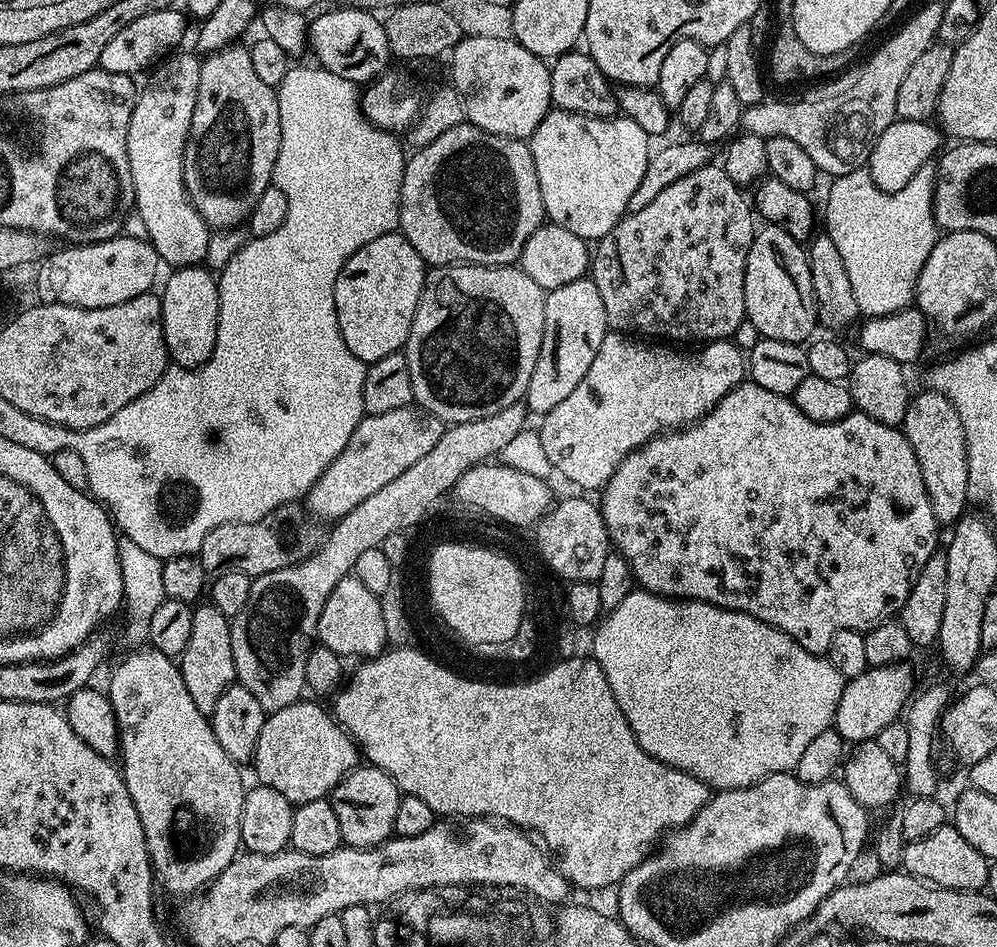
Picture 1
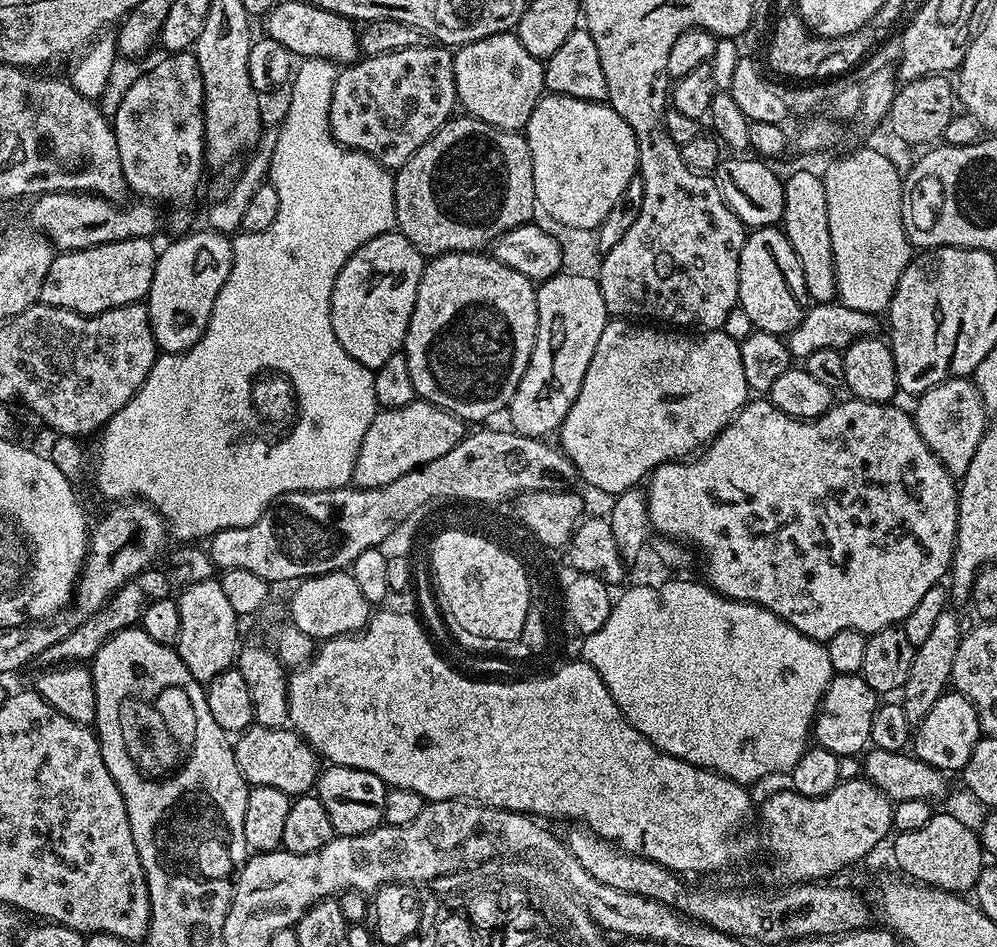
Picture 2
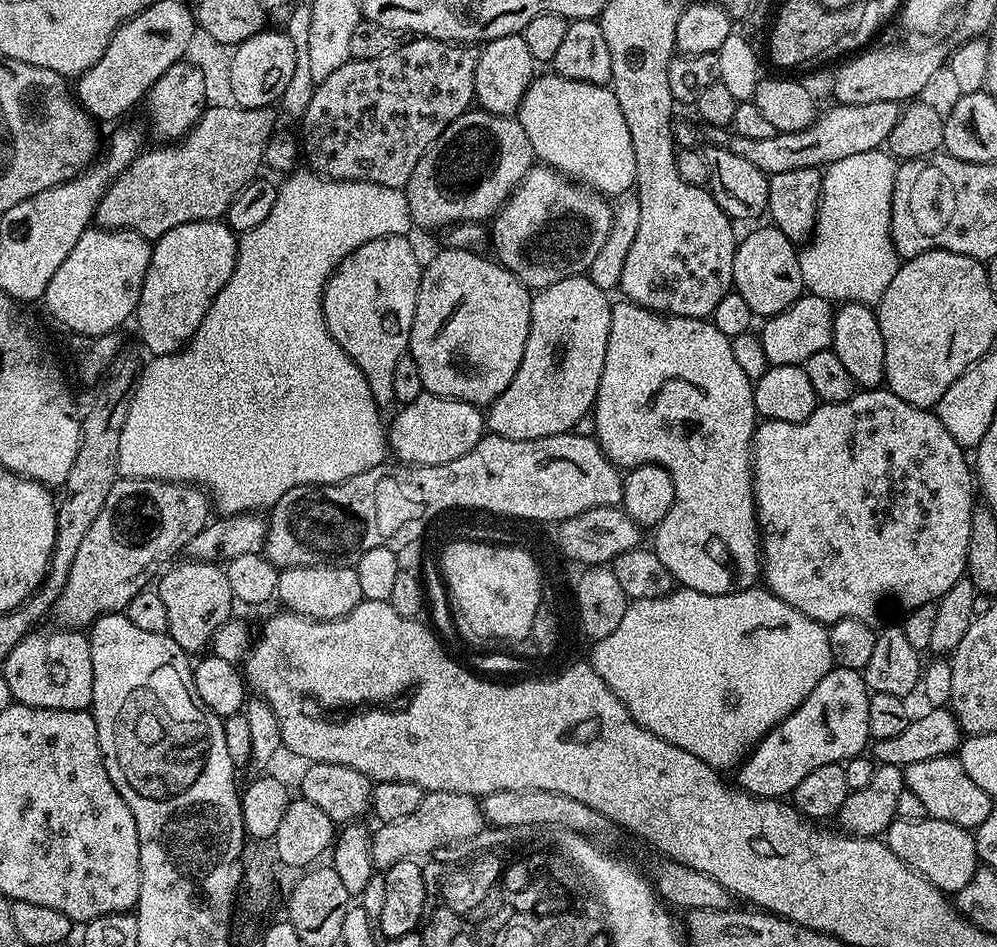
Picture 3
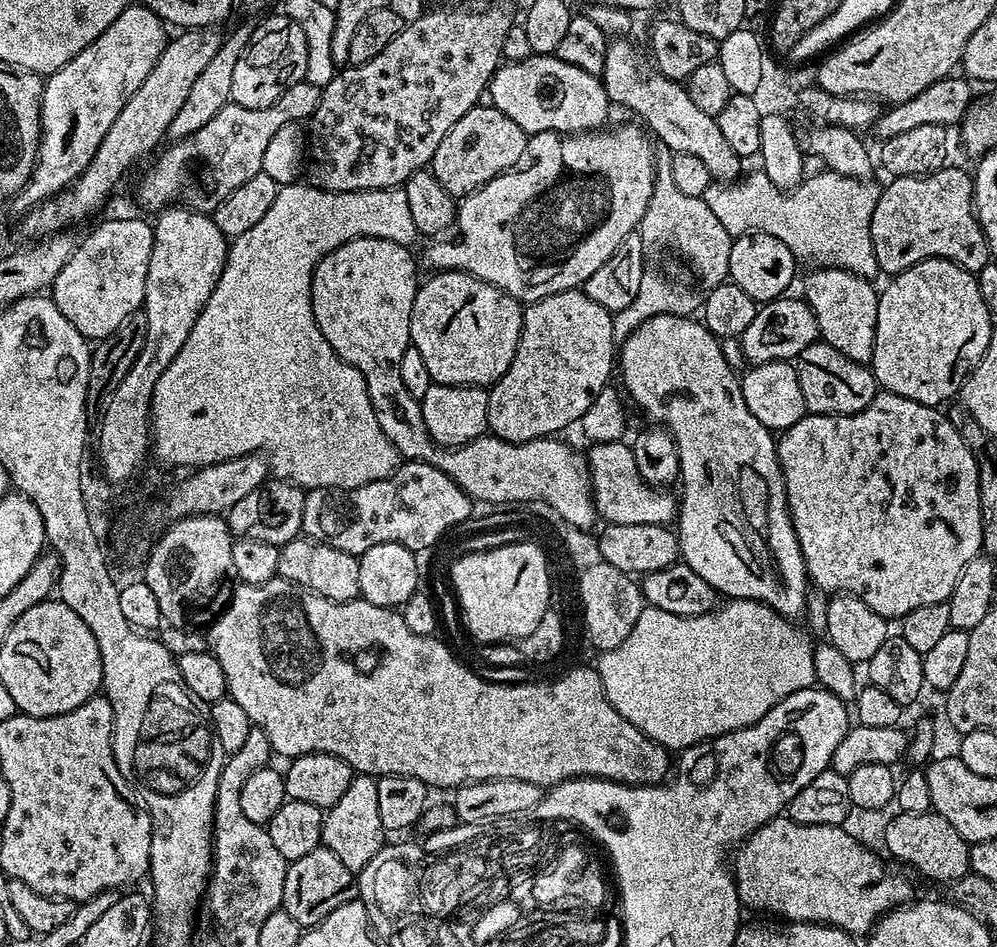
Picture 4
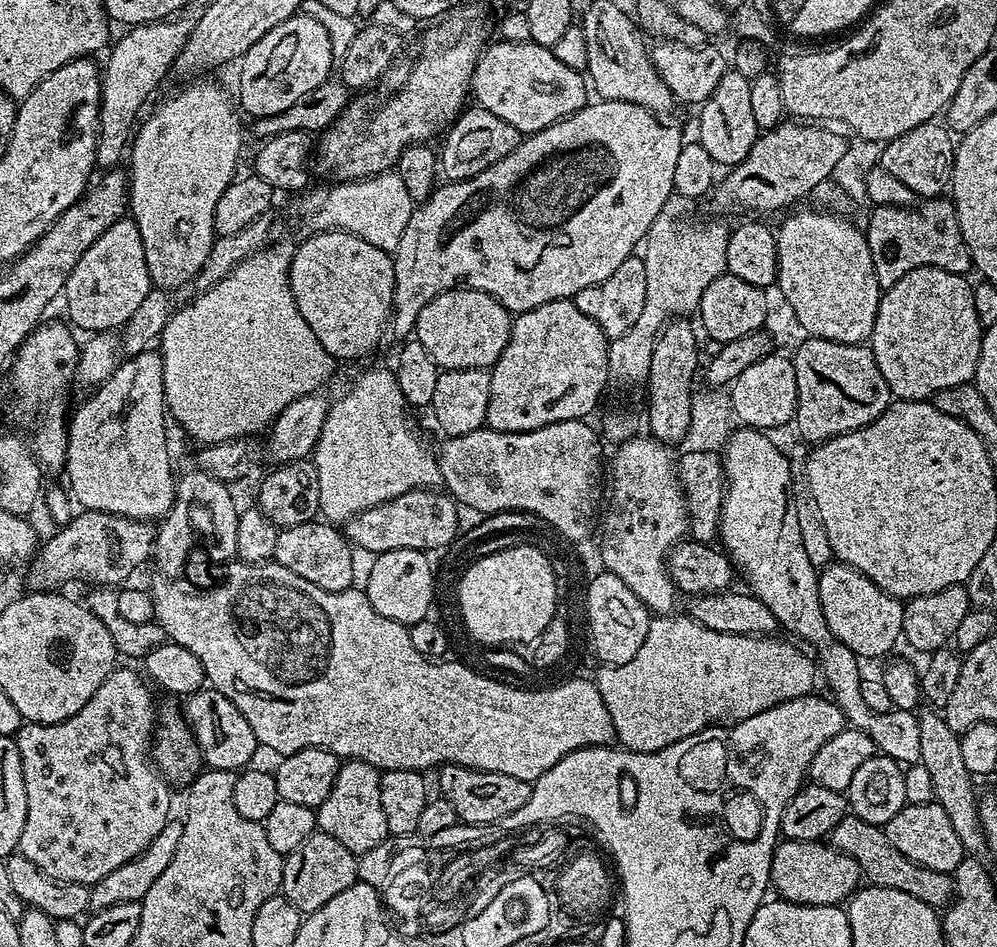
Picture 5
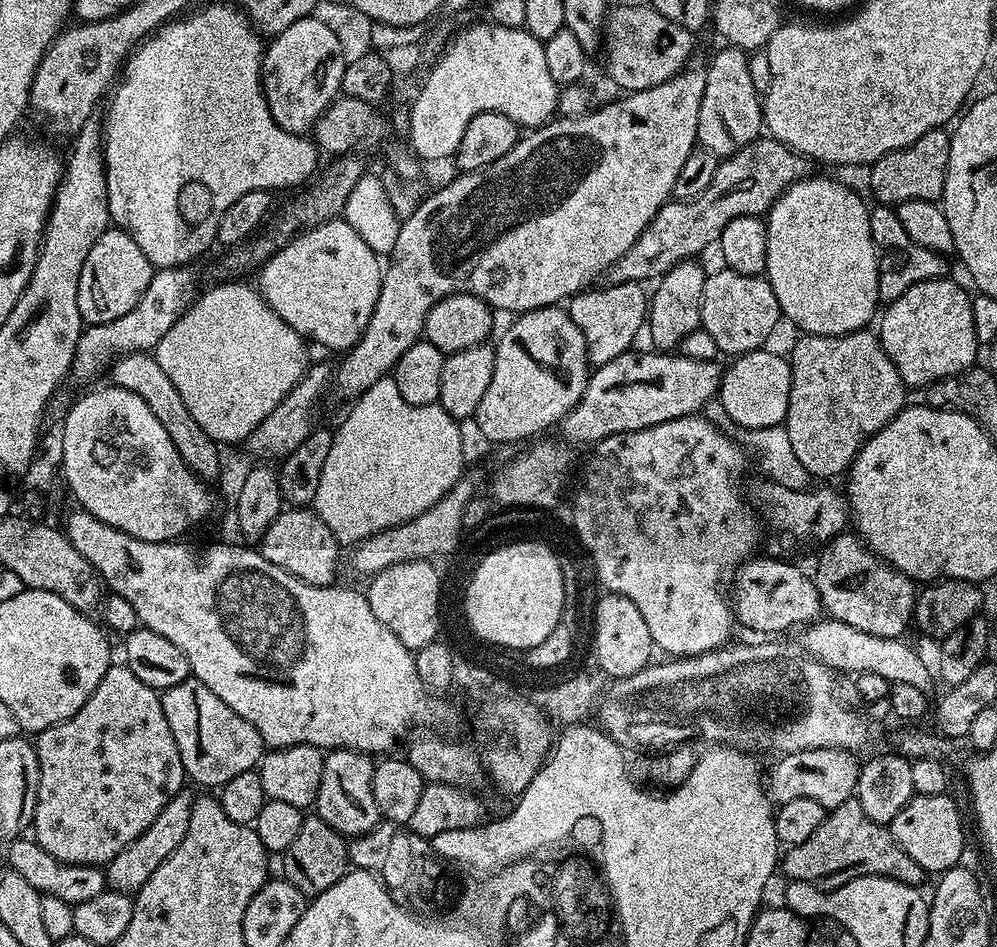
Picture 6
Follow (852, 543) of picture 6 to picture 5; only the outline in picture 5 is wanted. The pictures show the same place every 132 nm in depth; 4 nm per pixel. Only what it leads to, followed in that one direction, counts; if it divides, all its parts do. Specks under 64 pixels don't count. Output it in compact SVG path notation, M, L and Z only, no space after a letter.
M831 563L825 568L821 567L818 572L818 598L822 606L822 614L826 614L826 626L830 626L834 638L838 638L838 642L847 646L857 658L867 661L866 659L872 660L875 656L887 657L895 649L898 638L904 634L905 601L899 596L891 596L889 592L882 590L874 582L870 582L866 574L854 570L850 565Z

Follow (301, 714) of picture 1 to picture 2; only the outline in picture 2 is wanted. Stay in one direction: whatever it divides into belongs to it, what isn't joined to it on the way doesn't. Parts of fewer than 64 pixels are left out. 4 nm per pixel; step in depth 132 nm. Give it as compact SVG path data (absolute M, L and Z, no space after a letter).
M257 723L235 737L234 758L249 785L274 786L274 790L282 790L289 798L311 793L322 768L315 750L291 727L267 728Z

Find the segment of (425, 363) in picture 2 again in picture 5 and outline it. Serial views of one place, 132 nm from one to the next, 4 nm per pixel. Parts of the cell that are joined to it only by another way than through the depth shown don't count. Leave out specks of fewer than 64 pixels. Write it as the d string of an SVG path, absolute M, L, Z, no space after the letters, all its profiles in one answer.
M457 286L438 294L418 314L414 339L426 346L426 354L434 358L436 367L450 370L491 369L506 350L508 335L512 332L513 317L490 294L476 288Z

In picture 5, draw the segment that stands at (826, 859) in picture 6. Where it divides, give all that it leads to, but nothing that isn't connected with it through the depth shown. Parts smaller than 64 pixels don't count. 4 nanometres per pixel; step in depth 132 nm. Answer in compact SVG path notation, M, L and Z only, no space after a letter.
M848 814L830 833L830 840L838 851L858 862L861 873L869 885L902 890L902 894L910 894L910 898L918 898L918 902L926 902L937 910L947 908L956 895L956 881L949 873L930 870L926 866L918 866L918 862L910 862L906 854L894 850L890 838L886 838L883 827L871 825L862 818Z

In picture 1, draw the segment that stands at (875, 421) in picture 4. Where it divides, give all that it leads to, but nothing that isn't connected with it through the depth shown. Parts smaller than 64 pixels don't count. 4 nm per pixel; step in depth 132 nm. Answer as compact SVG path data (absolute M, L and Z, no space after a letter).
M742 382L727 392L695 424L669 430L647 440L637 452L630 453L620 463L599 496L598 507L604 525L608 528L611 547L628 559L633 581L643 591L674 600L701 600L719 608L745 612L782 630L794 638L798 646L815 656L827 653L830 638L834 638L838 630L867 630L875 624L881 624L883 620L895 617L906 602L922 566L926 566L926 558L938 550L938 525L926 494L926 482L922 482L918 458L914 458L914 450L899 427L874 422L874 418L855 410L838 422L814 422L806 418L806 414L802 414L802 410L798 410L789 397L770 394L770 390L762 390L762 386L751 382Z

